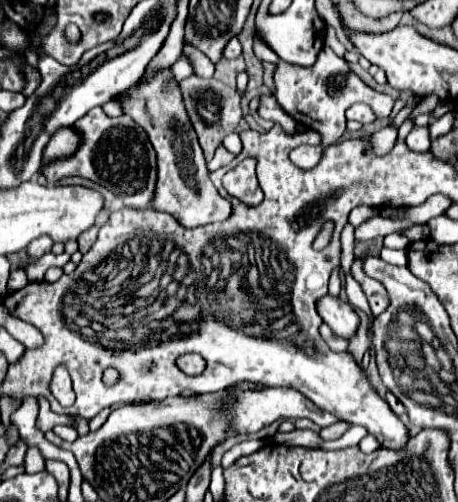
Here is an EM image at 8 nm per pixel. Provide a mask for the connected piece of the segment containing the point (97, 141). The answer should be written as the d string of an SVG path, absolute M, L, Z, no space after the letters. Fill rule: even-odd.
M94 107L92 113L84 115L78 123L74 123L74 131L78 131L82 147L78 147L78 151L74 151L74 155L70 155L68 159L54 159L42 165L40 173L48 179L48 183L56 183L66 175L80 175L110 189L116 197L122 199L126 207L148 209L150 199L154 199L158 167L156 167L156 151L146 131L138 127L134 119L130 119L128 115L116 119L108 117L102 111L102 107Z

